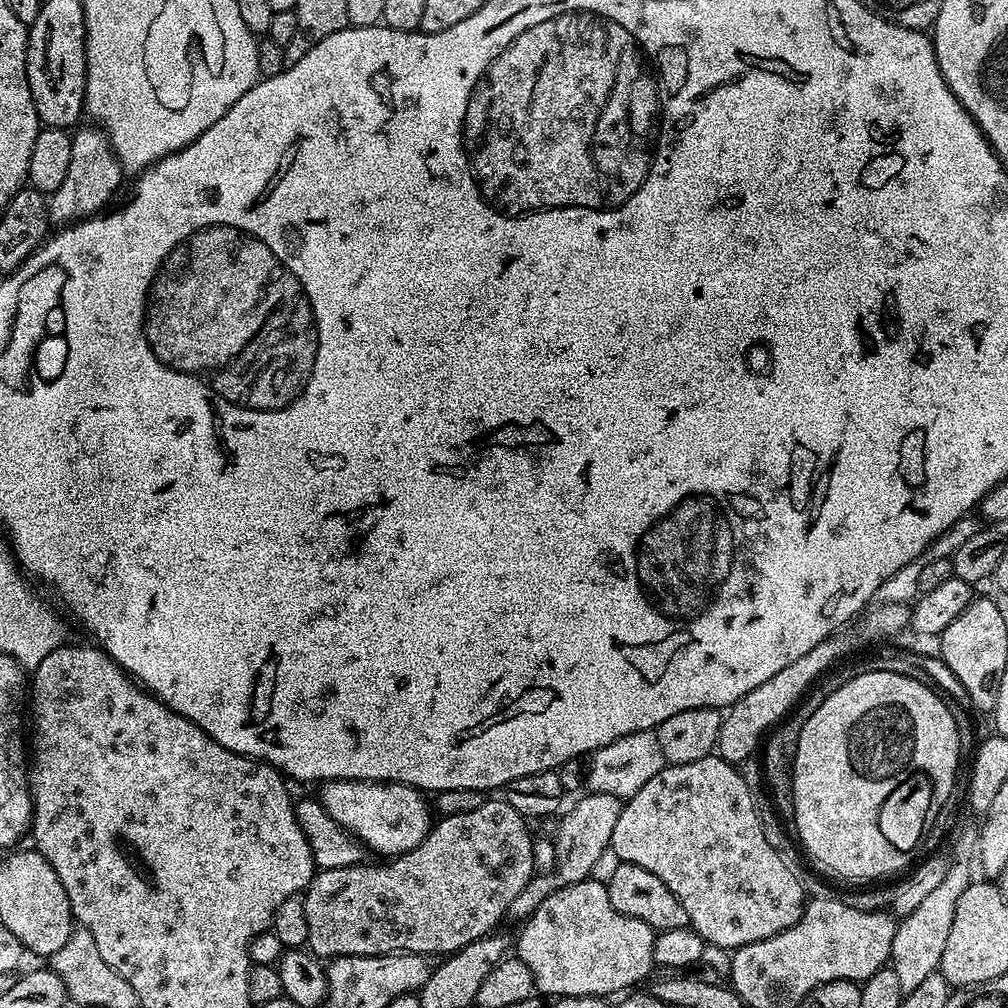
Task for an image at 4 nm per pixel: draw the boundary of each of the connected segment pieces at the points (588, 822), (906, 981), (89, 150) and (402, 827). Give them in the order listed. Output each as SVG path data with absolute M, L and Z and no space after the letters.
M589 791L577 800L580 801L572 809L569 807L559 817L559 820L561 819L560 829L557 830L556 836L554 835L556 846L555 871L533 875L532 880L526 886L526 890L522 890L522 894L518 894L518 898L514 898L508 907L510 920L522 922L528 919L551 892L565 888L568 884L576 884L580 880L589 879L592 875L594 861L600 857L602 850L610 847L614 825L618 823L618 814L622 807L621 797Z
M958 864L952 878L944 878L941 885L929 893L929 897L897 923L892 939L890 967L894 974L898 974L898 986L902 986L905 994L918 990L925 978L930 978L930 974L938 971L942 950L946 950L946 938L950 938L950 926L954 926L954 910L958 910L959 898L972 883L971 874L971 865L962 867Z
M80 126L71 133L70 167L62 186L50 194L48 200L48 219L53 225L67 226L95 216L105 207L104 203L120 188L122 169L107 137L96 128Z
M329 780L321 788L318 799L330 818L355 836L369 853L377 852L377 857L395 858L414 850L432 829L434 812L429 797L414 786L385 780Z

